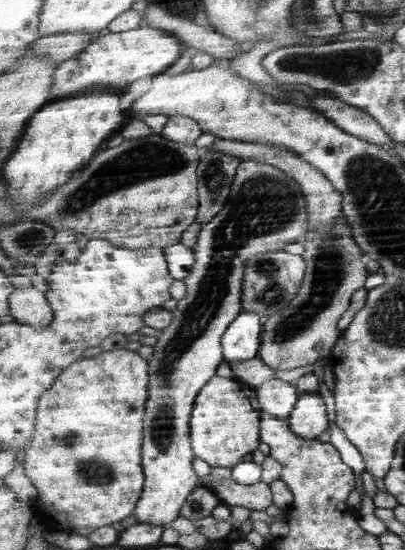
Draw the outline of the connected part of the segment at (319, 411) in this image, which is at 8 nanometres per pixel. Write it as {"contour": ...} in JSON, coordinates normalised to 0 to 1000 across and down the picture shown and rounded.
{"contour":[[[768,713],[743,715],[716,767],[723,780],[760,800],[783,800],[793,787],[812,784],[817,762],[798,718]]]}

